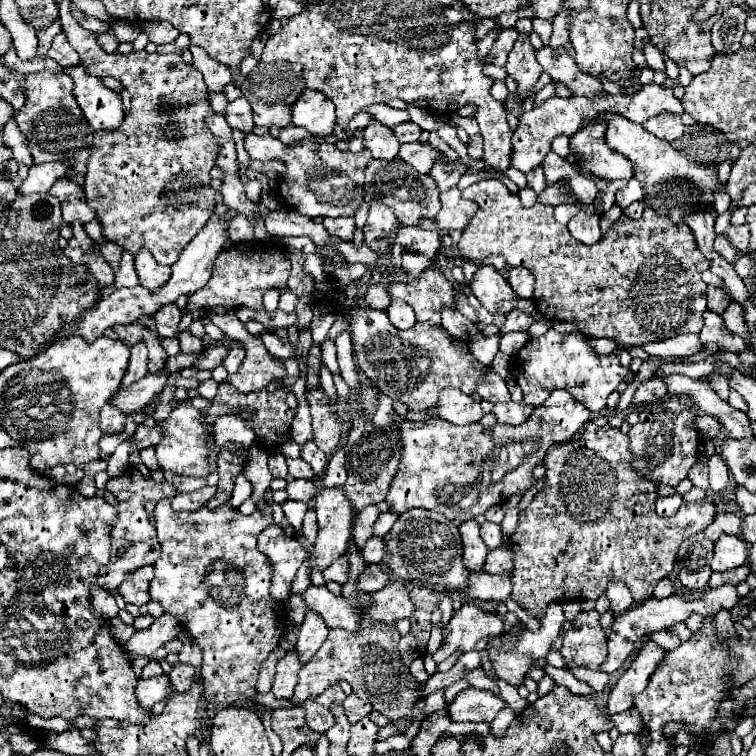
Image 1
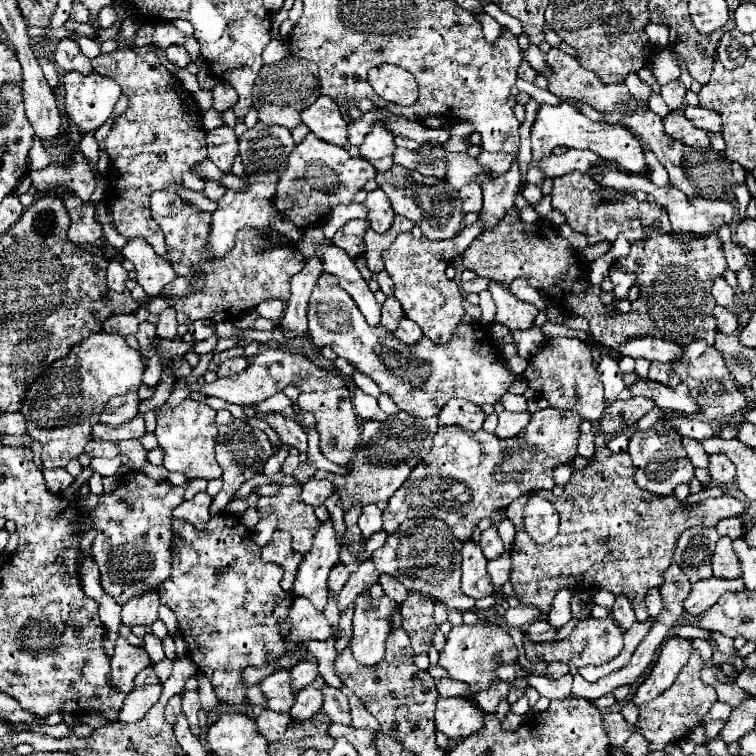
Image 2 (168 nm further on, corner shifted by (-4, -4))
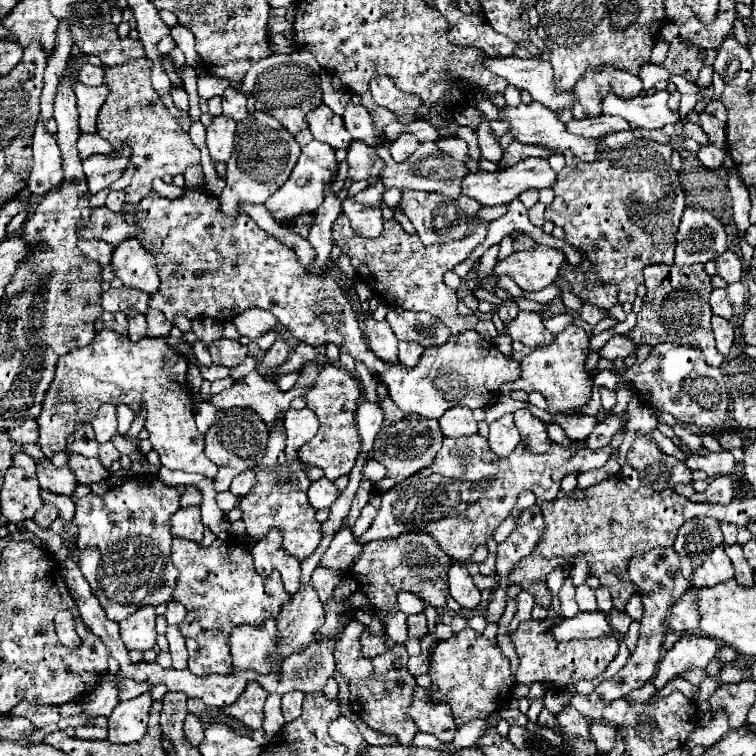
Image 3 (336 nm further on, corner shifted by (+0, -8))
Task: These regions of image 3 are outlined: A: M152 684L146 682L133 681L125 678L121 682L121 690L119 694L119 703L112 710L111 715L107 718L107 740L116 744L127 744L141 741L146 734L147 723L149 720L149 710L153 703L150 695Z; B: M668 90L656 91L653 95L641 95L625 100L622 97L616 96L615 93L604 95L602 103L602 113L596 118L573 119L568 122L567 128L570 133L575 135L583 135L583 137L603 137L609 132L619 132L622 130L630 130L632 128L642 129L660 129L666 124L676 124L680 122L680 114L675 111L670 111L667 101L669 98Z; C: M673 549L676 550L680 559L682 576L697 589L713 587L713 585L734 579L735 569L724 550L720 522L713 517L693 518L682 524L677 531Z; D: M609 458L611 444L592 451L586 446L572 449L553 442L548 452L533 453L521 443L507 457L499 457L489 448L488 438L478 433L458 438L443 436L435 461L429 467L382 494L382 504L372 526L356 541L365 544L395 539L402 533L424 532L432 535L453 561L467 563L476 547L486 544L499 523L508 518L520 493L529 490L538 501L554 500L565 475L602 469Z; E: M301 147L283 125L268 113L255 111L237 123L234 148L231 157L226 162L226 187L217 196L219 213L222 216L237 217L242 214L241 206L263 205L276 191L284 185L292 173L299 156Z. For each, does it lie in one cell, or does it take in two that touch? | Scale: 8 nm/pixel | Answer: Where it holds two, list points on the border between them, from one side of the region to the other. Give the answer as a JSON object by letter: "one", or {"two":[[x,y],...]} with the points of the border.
{"A":{"two":[[148,692],[142,692],[134,698],[119,702]]},"B":{"two":[[601,115],[620,116],[631,128]]},"C":{"two":[[722,544],[718,544],[707,554],[693,572],[691,582]]},"D":"one","E":"one"}

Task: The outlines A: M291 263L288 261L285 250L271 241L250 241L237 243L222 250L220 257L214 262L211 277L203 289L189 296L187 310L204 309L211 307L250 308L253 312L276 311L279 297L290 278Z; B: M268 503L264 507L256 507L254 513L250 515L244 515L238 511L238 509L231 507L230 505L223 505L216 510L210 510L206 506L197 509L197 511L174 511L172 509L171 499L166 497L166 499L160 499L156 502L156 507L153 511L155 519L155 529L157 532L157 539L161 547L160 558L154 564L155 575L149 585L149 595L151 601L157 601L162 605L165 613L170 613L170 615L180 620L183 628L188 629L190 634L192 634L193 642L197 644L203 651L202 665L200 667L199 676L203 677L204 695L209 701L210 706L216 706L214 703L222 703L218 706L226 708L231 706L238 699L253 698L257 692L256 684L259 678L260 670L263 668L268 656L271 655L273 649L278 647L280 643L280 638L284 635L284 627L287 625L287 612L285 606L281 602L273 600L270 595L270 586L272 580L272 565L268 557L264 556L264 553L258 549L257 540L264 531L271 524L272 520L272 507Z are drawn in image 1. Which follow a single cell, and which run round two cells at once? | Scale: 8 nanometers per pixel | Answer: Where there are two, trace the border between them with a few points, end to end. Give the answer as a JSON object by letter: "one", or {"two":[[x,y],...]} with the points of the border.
{"A":{"two":[[282,290],[273,285],[263,293],[262,304],[265,310]]},"B":"one"}

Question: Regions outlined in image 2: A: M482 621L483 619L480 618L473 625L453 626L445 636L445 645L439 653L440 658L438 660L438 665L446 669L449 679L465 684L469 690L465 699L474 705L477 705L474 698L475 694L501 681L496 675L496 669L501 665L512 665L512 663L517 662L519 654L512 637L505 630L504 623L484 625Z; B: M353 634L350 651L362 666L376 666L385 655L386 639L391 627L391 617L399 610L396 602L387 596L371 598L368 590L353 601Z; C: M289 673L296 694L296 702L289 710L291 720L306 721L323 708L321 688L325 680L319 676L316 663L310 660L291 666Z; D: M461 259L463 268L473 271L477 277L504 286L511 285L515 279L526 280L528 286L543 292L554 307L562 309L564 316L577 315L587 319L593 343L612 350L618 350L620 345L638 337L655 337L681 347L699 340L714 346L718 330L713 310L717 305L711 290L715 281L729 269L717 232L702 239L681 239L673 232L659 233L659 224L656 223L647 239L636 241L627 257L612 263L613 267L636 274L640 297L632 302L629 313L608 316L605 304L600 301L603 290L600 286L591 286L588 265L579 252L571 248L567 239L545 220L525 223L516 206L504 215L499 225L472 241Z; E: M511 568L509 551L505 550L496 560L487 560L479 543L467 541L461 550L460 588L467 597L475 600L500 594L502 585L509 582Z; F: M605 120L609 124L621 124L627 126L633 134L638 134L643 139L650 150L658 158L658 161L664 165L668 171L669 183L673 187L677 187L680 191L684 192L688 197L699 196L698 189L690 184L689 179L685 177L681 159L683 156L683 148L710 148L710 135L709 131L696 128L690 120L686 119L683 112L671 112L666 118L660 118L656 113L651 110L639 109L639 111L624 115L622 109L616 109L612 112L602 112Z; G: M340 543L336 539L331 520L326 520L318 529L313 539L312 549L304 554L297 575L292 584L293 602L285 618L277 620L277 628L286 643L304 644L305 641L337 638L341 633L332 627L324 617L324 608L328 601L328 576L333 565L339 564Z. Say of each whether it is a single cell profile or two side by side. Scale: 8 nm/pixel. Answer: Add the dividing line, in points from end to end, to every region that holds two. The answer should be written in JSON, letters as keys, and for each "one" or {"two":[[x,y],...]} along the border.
{"A":"one","B":"one","C":{"two":[[318,676],[307,685],[296,694]]},"D":"one","E":{"two":[[487,560],[485,569],[496,593]]},"F":{"two":[[663,119],[663,129],[685,146]]},"G":{"two":[[294,597],[305,596],[318,611],[322,612]]}}

